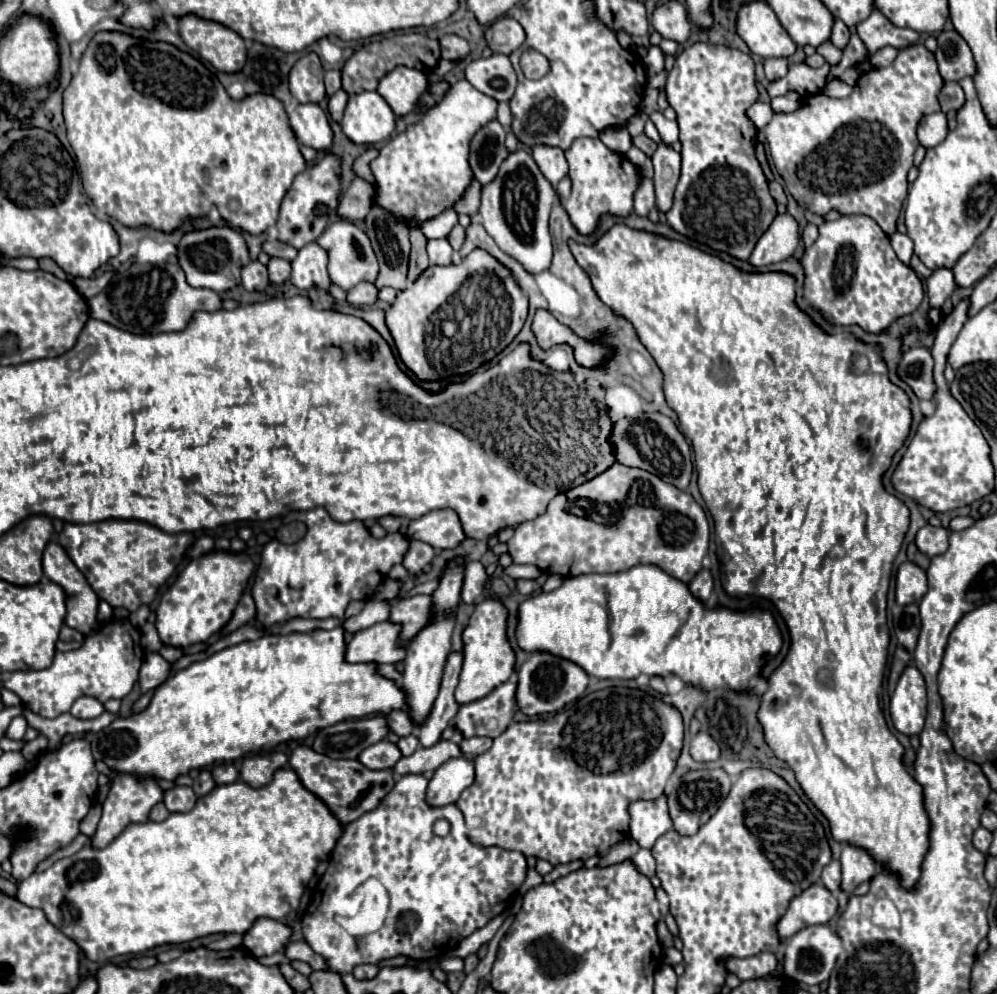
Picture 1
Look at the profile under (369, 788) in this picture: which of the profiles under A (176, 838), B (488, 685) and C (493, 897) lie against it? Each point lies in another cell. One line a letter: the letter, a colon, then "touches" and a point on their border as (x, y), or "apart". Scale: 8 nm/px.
A: touches (316, 795)
B: apart
C: touches (375, 806)

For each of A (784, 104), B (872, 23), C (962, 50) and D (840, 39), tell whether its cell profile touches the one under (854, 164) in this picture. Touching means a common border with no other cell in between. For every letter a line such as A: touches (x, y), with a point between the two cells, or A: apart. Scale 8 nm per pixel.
A: touches (790, 111)
B: touches (910, 45)
C: touches (938, 67)
D: apart

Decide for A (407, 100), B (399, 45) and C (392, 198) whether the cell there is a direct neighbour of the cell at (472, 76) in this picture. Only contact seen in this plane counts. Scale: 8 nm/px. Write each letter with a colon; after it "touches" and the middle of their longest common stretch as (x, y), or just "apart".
A: apart
B: apart
C: touches (480, 90)

